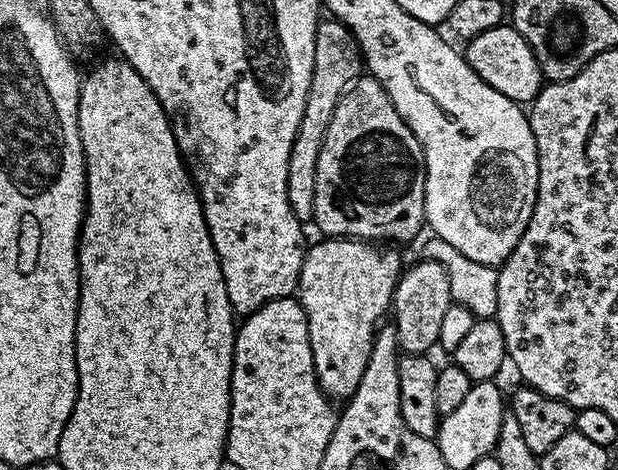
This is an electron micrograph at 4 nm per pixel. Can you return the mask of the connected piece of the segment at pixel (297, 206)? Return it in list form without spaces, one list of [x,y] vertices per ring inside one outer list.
[[[339,20],[320,21],[316,26],[314,40],[314,72],[310,80],[310,92],[306,96],[306,108],[302,112],[298,132],[294,136],[294,148],[290,148],[290,164],[286,172],[288,203],[301,224],[312,222],[314,180],[318,180],[318,156],[322,152],[326,128],[330,128],[334,108],[338,108],[338,100],[361,77],[364,69],[364,55],[360,53],[360,43],[348,28]]]

